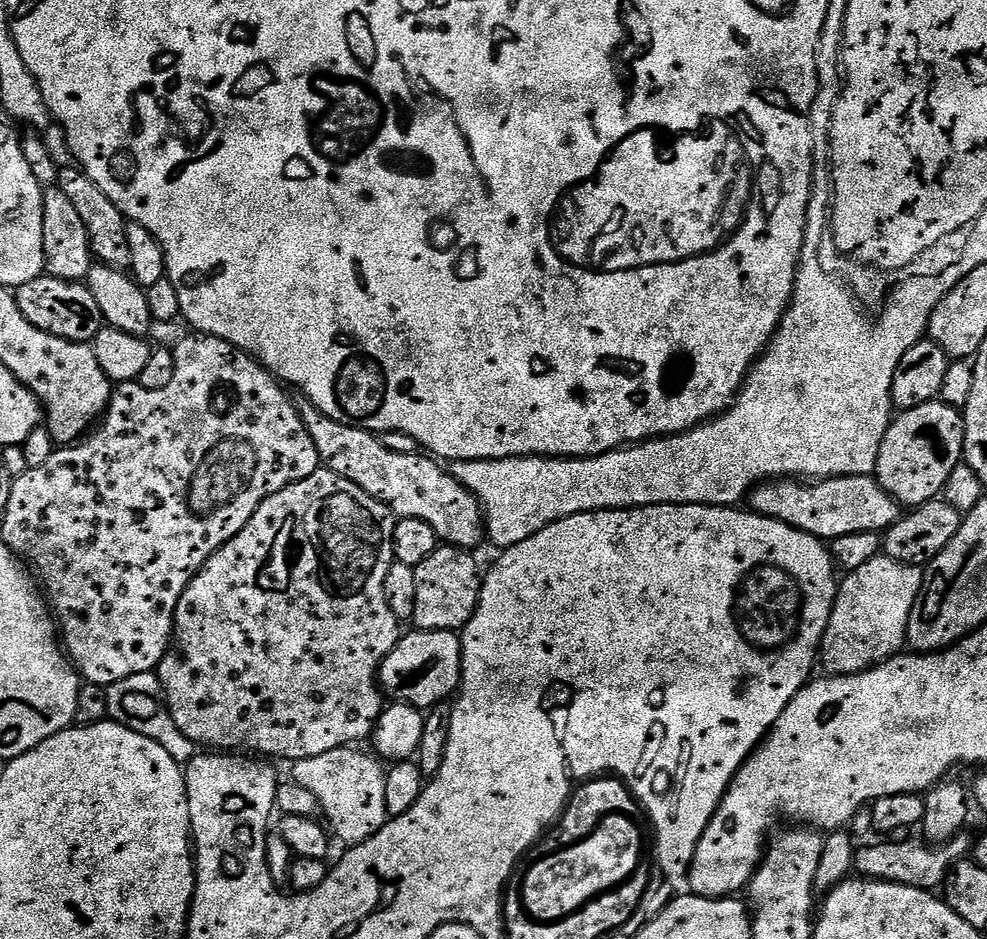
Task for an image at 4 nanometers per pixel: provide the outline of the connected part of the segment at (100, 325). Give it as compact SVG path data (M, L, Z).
M43 274L15 289L14 295L22 314L31 324L63 340L87 344L95 341L96 335L106 327L102 310L87 283Z

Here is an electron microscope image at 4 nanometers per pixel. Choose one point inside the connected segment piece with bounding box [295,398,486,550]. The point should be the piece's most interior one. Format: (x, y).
(413, 487)

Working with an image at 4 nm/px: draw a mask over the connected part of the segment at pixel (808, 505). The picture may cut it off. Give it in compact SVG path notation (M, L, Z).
M875 475L831 476L829 480L817 480L813 484L781 478L757 484L750 493L751 500L751 511L786 522L825 542L859 532L883 534L898 523L902 515L902 505L877 482Z

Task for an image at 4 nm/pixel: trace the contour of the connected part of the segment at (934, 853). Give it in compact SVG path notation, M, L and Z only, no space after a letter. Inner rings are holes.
M961 834L947 844L931 845L923 839L900 840L904 838L888 838L885 844L868 844L859 849L856 853L855 871L866 880L885 880L891 884L901 884L911 888L922 888L925 890L936 890L947 880L949 872L965 859L970 852L970 840L968 844L967 835Z

